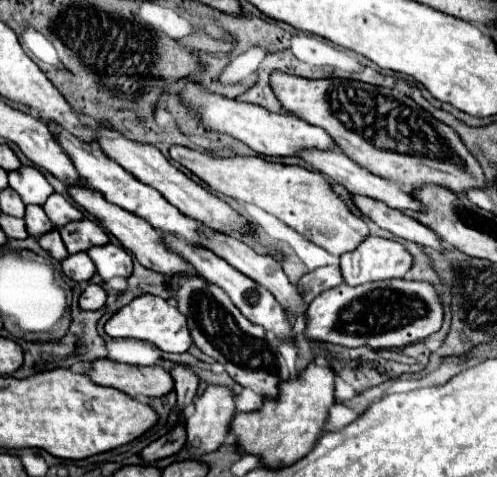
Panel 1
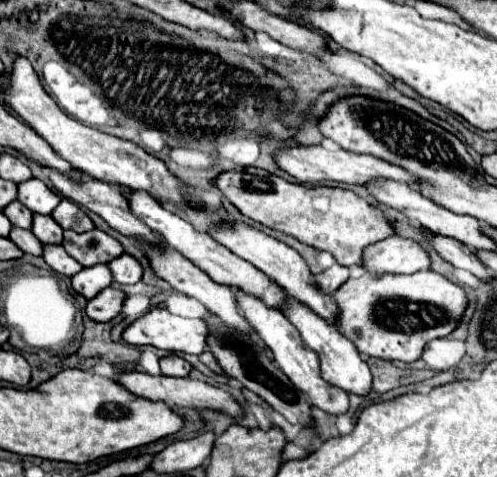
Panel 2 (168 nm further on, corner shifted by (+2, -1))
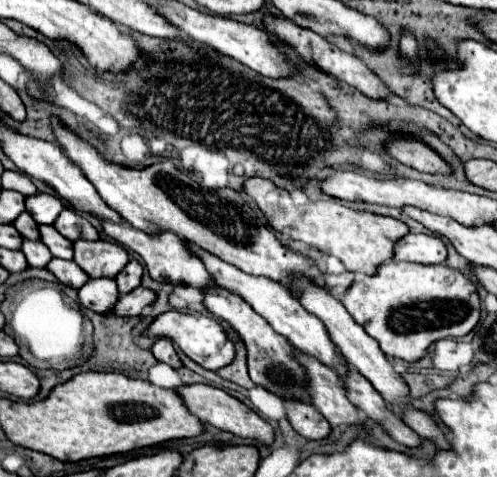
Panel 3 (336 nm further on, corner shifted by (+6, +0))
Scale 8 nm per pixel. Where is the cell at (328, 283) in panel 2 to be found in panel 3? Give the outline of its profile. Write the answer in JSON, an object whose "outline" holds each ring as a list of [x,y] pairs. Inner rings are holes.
{"outline":[[[342,272],[342,274],[324,274],[324,284],[328,288],[330,294],[340,296],[342,292],[346,292],[346,288],[354,282],[354,274],[352,272]]]}

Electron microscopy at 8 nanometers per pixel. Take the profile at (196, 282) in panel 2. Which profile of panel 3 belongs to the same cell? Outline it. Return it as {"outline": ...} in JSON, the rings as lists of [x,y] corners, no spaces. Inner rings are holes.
{"outline":[[[220,286],[210,288],[210,292],[202,292],[204,294],[204,306],[206,310],[214,316],[220,318],[224,322],[228,322],[232,326],[232,330],[240,336],[240,340],[246,346],[246,360],[248,360],[248,370],[250,370],[250,378],[254,384],[270,390],[276,396],[286,396],[286,398],[298,398],[304,402],[310,402],[308,394],[304,392],[304,370],[298,362],[294,362],[292,358],[292,350],[290,344],[284,336],[276,334],[272,330],[272,326],[254,312],[254,308],[244,302],[238,294],[228,292]]]}

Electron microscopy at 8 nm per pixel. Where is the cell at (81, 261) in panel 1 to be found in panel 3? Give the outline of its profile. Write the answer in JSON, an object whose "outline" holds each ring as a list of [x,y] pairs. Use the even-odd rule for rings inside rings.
{"outline":[[[114,278],[88,280],[84,288],[78,288],[78,300],[84,308],[98,314],[106,314],[118,300],[118,288]]]}

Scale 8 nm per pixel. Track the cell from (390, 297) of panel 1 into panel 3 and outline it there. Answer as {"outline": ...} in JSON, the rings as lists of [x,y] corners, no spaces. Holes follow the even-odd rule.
{"outline":[[[388,260],[386,264],[378,266],[378,272],[374,276],[358,276],[346,290],[342,304],[352,314],[352,318],[380,344],[380,350],[386,356],[394,356],[406,362],[420,360],[426,348],[440,338],[460,338],[468,334],[480,318],[480,300],[474,282],[466,280],[460,270],[452,270],[444,264],[424,266]]]}

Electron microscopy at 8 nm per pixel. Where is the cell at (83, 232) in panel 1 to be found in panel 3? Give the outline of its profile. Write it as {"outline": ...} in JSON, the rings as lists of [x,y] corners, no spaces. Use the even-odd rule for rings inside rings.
{"outline":[[[106,240],[74,242],[74,262],[90,278],[100,278],[100,276],[114,278],[126,266],[128,260],[130,260],[128,252],[116,242],[106,242]]]}

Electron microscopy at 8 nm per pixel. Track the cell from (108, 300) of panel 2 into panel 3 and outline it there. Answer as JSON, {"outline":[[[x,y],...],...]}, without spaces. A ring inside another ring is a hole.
{"outline":[[[138,286],[134,292],[128,294],[120,294],[118,296],[118,304],[114,304],[114,312],[108,312],[110,316],[140,316],[142,310],[152,304],[154,300],[154,292]]]}

